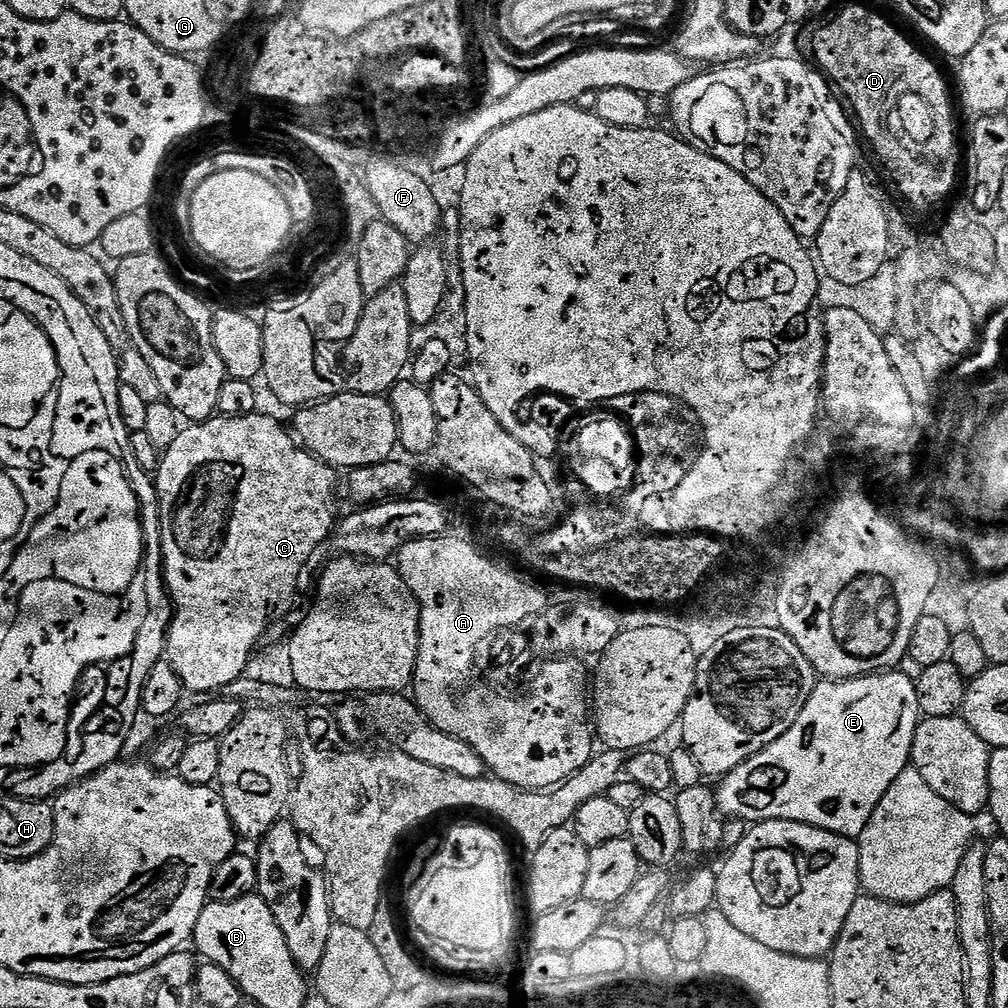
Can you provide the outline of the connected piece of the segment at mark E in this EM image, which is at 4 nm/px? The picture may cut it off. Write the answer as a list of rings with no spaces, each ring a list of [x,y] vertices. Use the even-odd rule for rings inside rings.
[[[903,670],[872,672],[869,676],[854,676],[851,680],[821,679],[814,691],[812,691],[812,696],[806,702],[802,714],[798,714],[798,722],[794,722],[794,726],[790,726],[788,733],[782,738],[775,740],[770,746],[766,746],[766,750],[754,754],[754,758],[742,762],[742,766],[738,766],[733,772],[729,772],[727,776],[719,781],[719,811],[725,817],[733,816],[736,820],[752,820],[748,822],[789,820],[790,822],[809,824],[839,836],[863,837],[864,831],[868,828],[870,818],[875,814],[876,808],[882,802],[882,798],[888,793],[893,782],[909,767],[912,758],[912,743],[916,737],[916,728],[920,724],[921,719],[922,713],[918,702],[916,680],[906,675]]]

